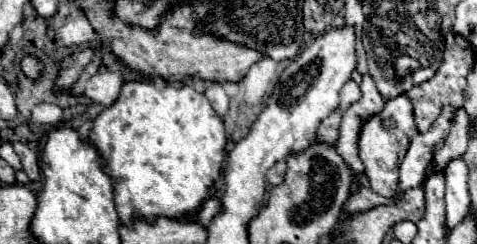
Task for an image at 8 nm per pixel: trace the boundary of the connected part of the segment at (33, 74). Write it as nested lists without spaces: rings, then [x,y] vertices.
[[[25,55],[21,61],[21,71],[31,79],[31,81],[39,81],[41,73],[43,73],[43,61],[35,55]]]

